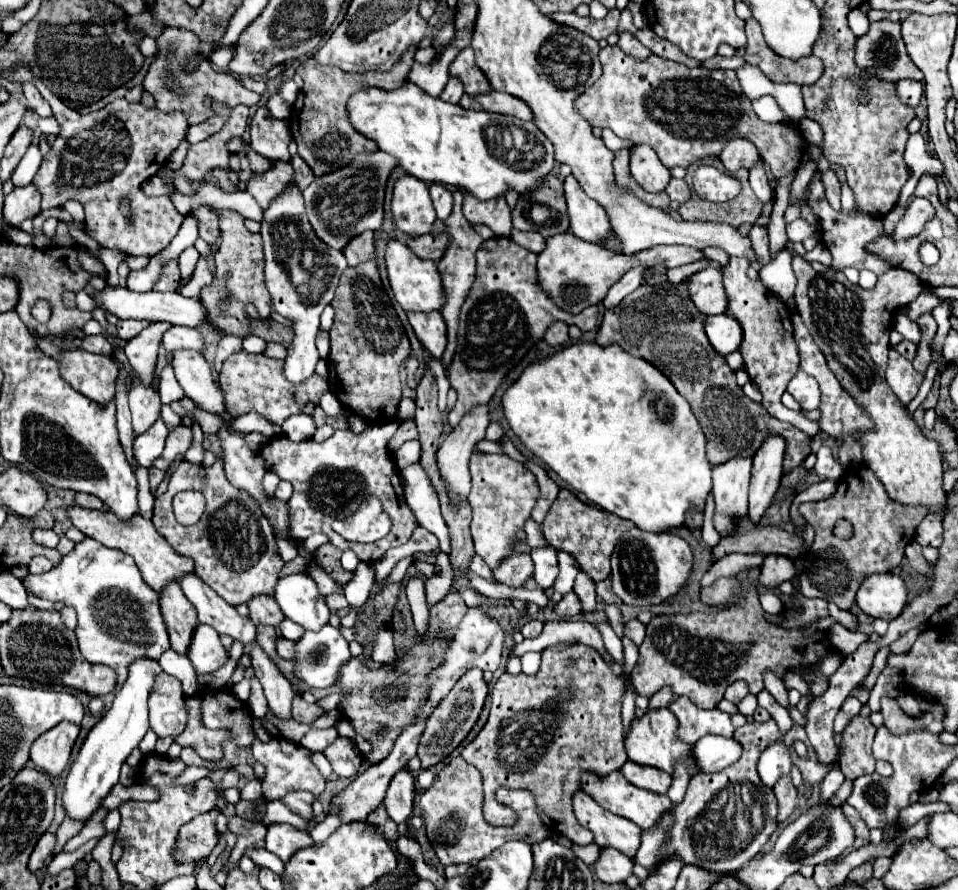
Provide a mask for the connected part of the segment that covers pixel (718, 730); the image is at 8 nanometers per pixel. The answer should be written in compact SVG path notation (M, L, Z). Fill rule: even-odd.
M675 698L669 710L679 720L679 736L689 744L695 744L705 734L719 734L725 738L733 736L731 716L713 708L713 710L699 710L685 698Z

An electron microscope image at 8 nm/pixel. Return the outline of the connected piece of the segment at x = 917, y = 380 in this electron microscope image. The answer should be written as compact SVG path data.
M891 348L889 352L889 366L887 366L887 384L895 392L897 400L907 406L915 396L923 382L923 376L913 370L911 362L903 358L899 352Z

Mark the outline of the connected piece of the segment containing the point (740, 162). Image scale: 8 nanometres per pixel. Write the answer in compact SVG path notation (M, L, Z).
M735 138L729 140L729 144L723 148L723 152L719 154L719 160L723 162L727 172L737 172L739 168L751 168L751 164L755 164L755 160L759 160L759 154L755 150L755 144L751 144L745 138Z

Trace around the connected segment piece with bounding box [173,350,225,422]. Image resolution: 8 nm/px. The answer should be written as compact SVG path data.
M191 350L175 352L173 368L185 396L193 400L197 408L215 414L225 422L225 398L205 358Z

